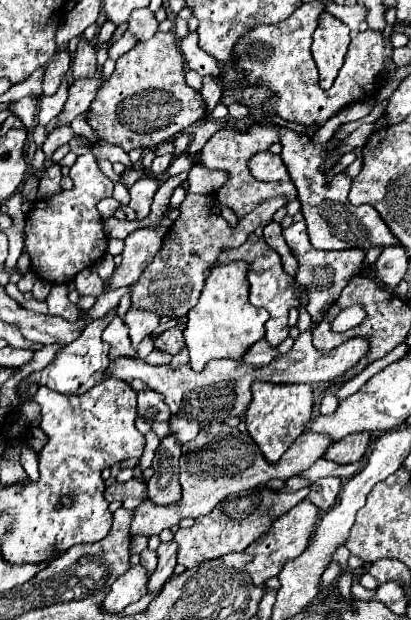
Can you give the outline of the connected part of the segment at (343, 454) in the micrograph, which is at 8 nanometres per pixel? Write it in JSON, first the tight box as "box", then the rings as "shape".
{"box":[326,433,370,465],"shape":[[[370,433],[348,435],[348,437],[336,441],[334,447],[330,447],[330,451],[326,453],[326,459],[334,461],[334,463],[342,463],[342,465],[356,463],[366,453],[368,443],[370,443]]]}

